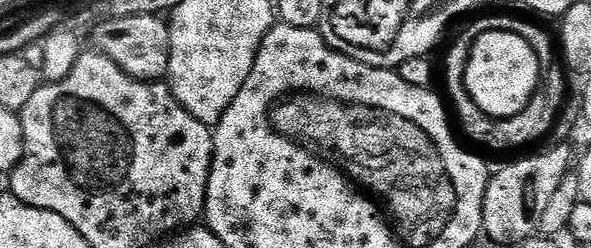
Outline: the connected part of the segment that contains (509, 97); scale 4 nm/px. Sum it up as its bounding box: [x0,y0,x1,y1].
[465,28,542,120]

